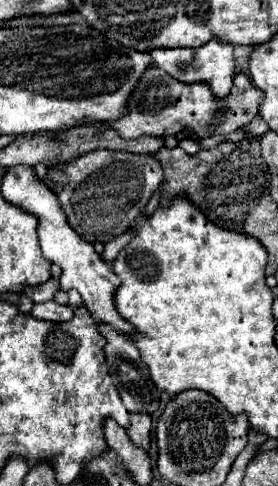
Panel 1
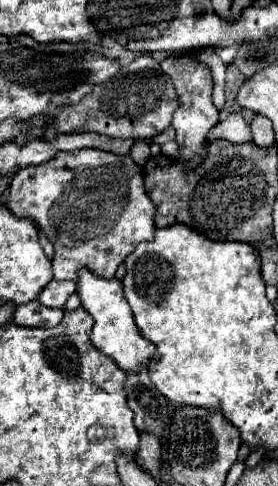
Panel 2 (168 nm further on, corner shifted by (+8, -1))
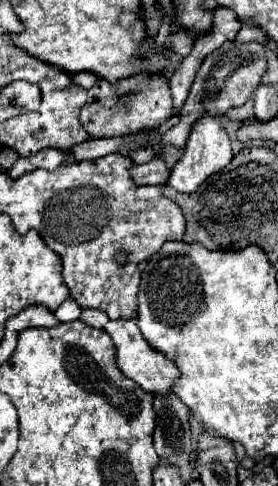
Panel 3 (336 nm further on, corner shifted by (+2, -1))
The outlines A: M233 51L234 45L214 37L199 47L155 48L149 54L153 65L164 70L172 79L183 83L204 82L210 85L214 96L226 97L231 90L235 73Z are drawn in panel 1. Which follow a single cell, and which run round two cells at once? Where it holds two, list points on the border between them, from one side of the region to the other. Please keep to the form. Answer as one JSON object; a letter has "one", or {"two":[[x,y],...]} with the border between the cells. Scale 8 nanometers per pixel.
{"A":"one"}

